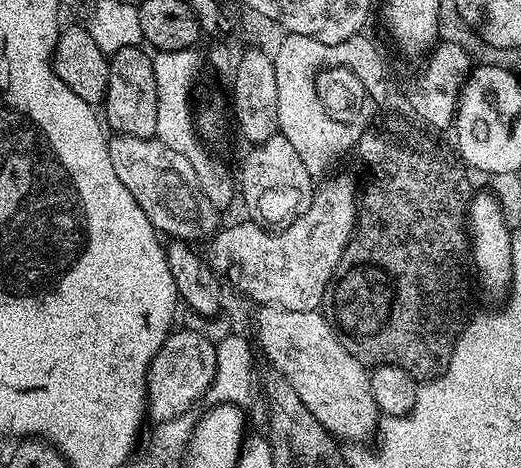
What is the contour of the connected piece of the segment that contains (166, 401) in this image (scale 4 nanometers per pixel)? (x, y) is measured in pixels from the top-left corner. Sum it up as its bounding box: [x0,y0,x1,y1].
[146,329,216,423]

